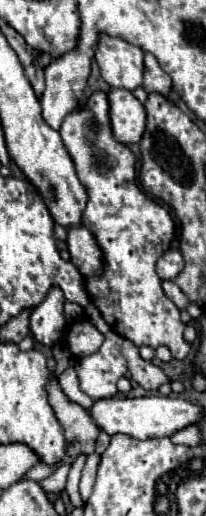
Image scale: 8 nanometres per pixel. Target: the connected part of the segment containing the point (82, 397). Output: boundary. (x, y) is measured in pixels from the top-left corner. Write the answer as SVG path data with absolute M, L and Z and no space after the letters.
M74 368L64 370L64 372L58 376L58 382L60 382L64 394L66 394L72 402L80 404L82 408L90 408L90 406L92 406L92 398L86 396L86 394L80 390L80 386L78 386L78 378L76 378Z

